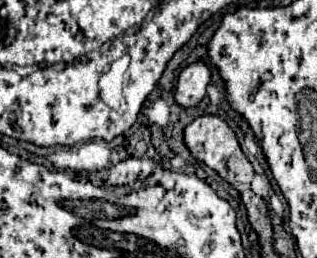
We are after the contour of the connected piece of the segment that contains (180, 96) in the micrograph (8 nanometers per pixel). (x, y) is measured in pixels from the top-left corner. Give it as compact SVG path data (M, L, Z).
M194 62L186 66L178 76L174 92L176 104L180 104L182 108L196 106L206 96L208 84L210 84L210 70L204 62Z

